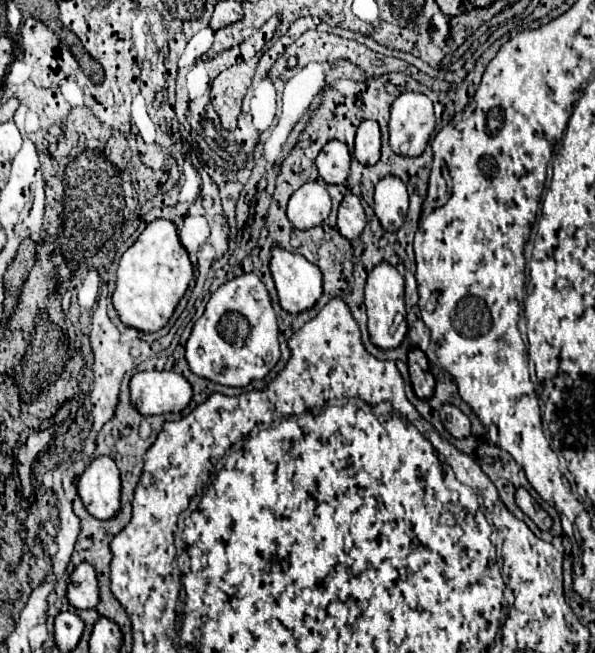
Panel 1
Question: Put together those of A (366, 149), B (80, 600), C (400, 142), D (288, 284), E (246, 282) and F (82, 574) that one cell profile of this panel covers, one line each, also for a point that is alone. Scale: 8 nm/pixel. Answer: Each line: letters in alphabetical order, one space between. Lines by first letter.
A
B F
C
D
E

